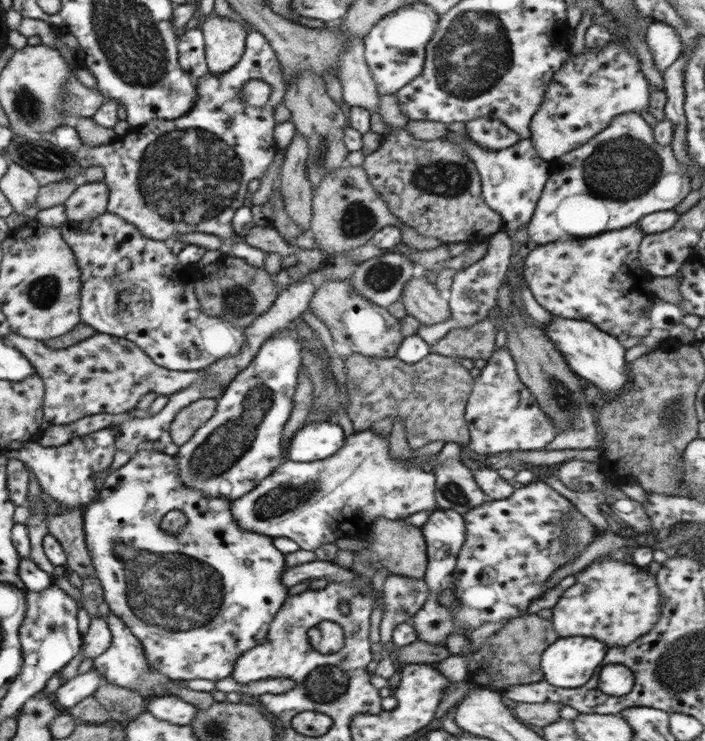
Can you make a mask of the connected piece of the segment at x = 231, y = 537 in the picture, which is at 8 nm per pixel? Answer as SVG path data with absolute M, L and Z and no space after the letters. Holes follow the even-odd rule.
M144 450L136 452L130 460L120 468L109 472L98 496L94 497L88 506L84 508L84 534L85 542L92 558L95 576L99 579L103 591L103 601L108 604L110 611L118 616L128 629L138 638L146 654L148 666L152 672L160 672L170 680L194 680L204 678L206 680L222 680L231 676L234 671L234 663L238 656L244 652L255 650L259 646L266 647L266 636L272 619L278 610L285 604L288 598L288 589L280 581L285 567L284 553L280 552L272 542L270 536L248 532L238 526L238 522L232 516L232 500L224 498L208 498L196 488L186 488L178 478L178 458L161 452ZM170 510L181 510L187 518L187 523L178 534L164 533L160 529L159 522Z

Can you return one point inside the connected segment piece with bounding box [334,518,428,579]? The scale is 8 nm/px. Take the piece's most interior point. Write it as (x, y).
(401, 548)

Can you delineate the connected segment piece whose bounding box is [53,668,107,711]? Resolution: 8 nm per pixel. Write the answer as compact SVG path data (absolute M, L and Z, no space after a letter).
M92 668L85 674L77 675L61 685L53 696L55 702L66 711L84 698L92 696L98 686L106 683L102 673Z

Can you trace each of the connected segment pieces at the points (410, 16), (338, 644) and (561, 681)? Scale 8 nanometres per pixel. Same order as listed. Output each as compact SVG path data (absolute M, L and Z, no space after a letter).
M418 1L390 12L370 28L370 32L362 39L364 57L370 65L372 80L380 95L394 95L422 74L425 48L432 40L439 20L440 15L437 12L434 12L428 4Z
M329 620L322 621L310 628L307 636L310 647L318 653L334 654L345 646L342 626Z
M560 637L557 642L548 646L541 656L543 680L558 688L580 688L586 684L602 666L608 648L598 640L589 637Z

